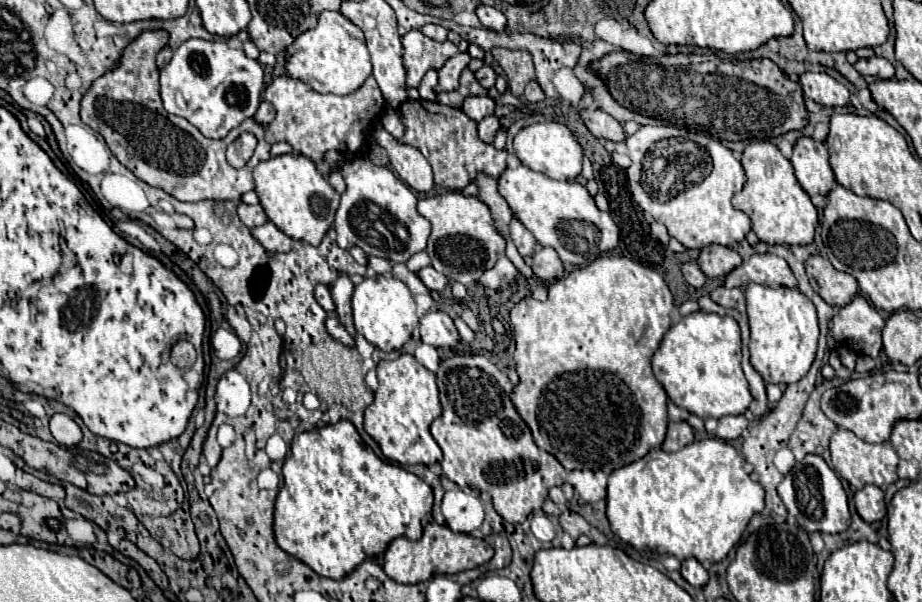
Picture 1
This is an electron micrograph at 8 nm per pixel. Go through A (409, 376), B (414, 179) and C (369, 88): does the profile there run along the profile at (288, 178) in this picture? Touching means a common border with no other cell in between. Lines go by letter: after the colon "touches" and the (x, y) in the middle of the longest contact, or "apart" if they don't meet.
A: apart
B: apart
C: touches (305, 156)

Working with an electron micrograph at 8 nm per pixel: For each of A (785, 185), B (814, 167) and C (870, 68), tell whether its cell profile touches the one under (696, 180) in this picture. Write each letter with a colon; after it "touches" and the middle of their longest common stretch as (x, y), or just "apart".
A: touches (737, 191)
B: apart
C: apart

